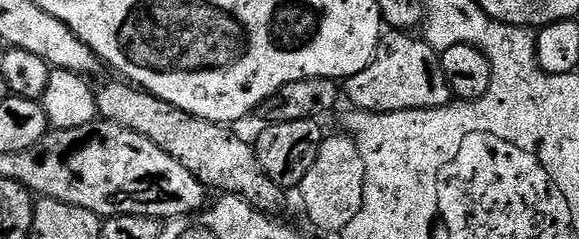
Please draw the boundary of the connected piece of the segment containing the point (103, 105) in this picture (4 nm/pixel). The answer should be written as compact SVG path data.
M118 81L107 82L94 91L100 119L115 122L153 140L157 148L169 152L173 160L189 168L189 172L193 172L195 179L208 191L236 194L264 212L275 212L282 204L284 191L265 172L265 168L261 168L254 145L250 141L238 138L231 131L234 129L226 125L187 114L181 108L161 100L156 94L149 94L126 81Z

